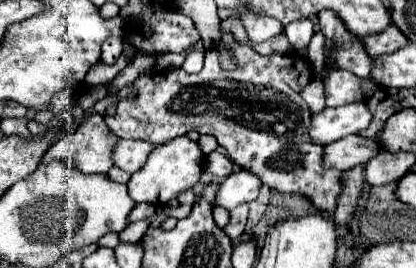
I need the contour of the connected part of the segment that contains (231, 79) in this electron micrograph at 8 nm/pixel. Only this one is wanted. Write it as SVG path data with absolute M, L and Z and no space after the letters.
M224 32L224 44L230 46L234 68L226 70L220 64L218 52L206 52L204 68L198 74L186 74L182 68L158 72L154 76L140 76L132 88L136 92L134 100L124 100L118 104L116 116L106 116L106 124L120 138L130 140L150 140L154 144L164 144L172 138L186 134L188 130L198 130L200 134L216 136L218 144L226 148L228 156L240 168L254 172L260 182L272 190L300 194L308 198L318 210L326 210L334 214L338 206L338 198L342 194L344 170L324 168L324 144L316 144L310 138L310 122L312 112L302 100L302 90L312 82L312 64L304 58L274 52L268 56L258 54L254 48L240 44L232 32Z

